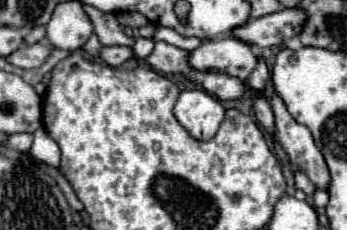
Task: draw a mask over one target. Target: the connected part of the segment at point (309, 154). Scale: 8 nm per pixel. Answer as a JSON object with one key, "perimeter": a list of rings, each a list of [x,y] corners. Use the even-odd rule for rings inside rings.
{"perimeter":[[[273,95],[271,109],[275,115],[275,135],[285,149],[289,161],[295,167],[301,167],[301,171],[317,185],[317,189],[329,187],[329,169],[325,167],[325,159],[321,151],[317,149],[311,131],[293,121],[283,99],[279,95]],[[293,121],[293,123],[291,123]]]}

